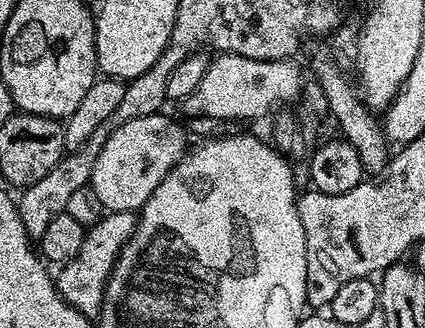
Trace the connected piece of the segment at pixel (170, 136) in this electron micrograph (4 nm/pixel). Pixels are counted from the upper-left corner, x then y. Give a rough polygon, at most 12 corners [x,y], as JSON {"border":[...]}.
{"border":[[163,115],[107,135],[89,185],[107,212],[138,213],[188,151]]}

